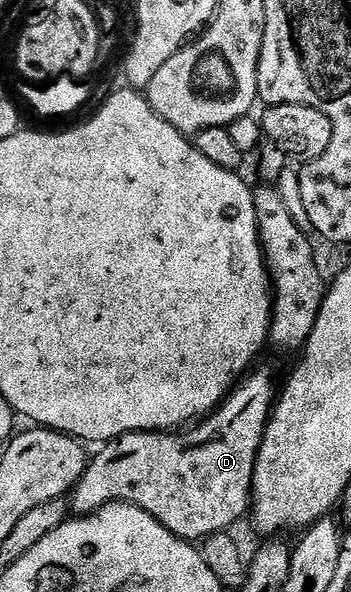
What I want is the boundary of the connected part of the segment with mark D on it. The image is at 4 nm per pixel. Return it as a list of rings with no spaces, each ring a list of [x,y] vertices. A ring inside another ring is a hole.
[[[253,372],[240,377],[229,395],[209,413],[184,430],[171,432],[128,432],[108,441],[97,457],[85,465],[85,473],[79,478],[71,493],[74,513],[90,516],[104,504],[134,504],[155,518],[171,534],[180,540],[204,542],[209,536],[229,532],[236,520],[246,519],[251,508],[253,471],[265,427],[271,419],[275,401],[279,396],[276,384],[265,372]]]

